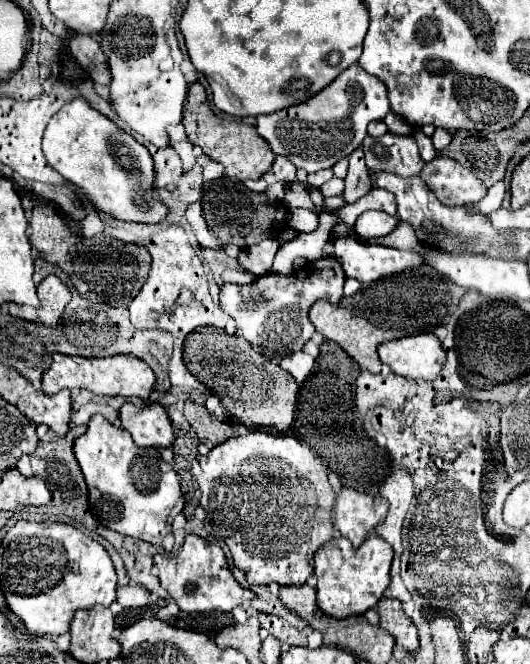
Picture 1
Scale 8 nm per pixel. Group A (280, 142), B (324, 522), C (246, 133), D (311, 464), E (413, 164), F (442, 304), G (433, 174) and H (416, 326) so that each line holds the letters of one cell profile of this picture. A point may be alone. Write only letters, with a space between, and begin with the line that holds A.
A
B D
C
E
F H
G

